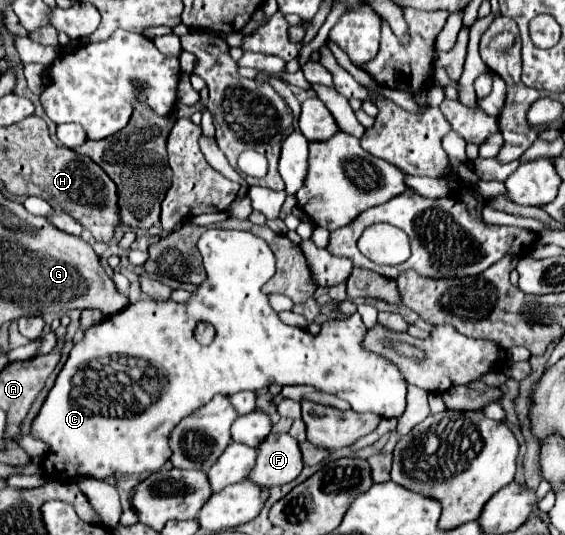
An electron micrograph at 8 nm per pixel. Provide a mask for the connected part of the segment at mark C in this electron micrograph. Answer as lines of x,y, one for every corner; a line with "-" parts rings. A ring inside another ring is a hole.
206,229
198,241
198,251
202,255
202,263
204,263
204,269
206,269
206,281
200,283
196,289
192,289
192,295
186,303
176,303
176,301
154,301
154,299
146,299
146,301
136,301
136,303
130,303
130,309
124,309
116,315
110,315
106,317
100,325
92,325
92,329
86,329
84,331
84,337
80,343
76,343
70,351
70,357
68,361
64,363
64,369
60,371
58,379
56,379
56,385
50,389
38,417
34,419
32,423
32,435
36,439
42,439
44,443
50,445
50,451
48,451
48,457
50,461
58,461
58,477
60,479
74,479
74,477
82,477
82,475
92,475
96,479
104,479
104,477
110,477
114,473
124,473
124,475
142,475
142,473
156,473
162,469
162,465
170,459
172,451
168,447
168,435
170,431
176,427
176,423
180,419
184,419
186,415
190,415
192,411
196,411
198,407
202,407
204,403
208,403
214,395
222,393
222,395
234,395
238,391
258,391
262,387
268,387
272,383
278,383
278,385
312,385
312,387
318,387
326,393
332,393
344,401
348,401
352,405
354,411
358,413
364,413
364,411
372,411
372,413
378,413
382,417
400,417
406,409
406,383
404,383
404,377
402,373
392,365
388,363
386,359
374,355
374,353
368,353
362,349
362,337
366,333
366,325
362,323
360,315
354,313
354,315
348,315
344,318
335,318
332,321
326,321
322,325
322,331
320,335
310,335
308,331
300,329
300,327
290,327
286,323
280,321
278,313
270,307
268,303
268,297
260,291
260,287
274,275
274,253
270,251
268,243
248,231
230,231
230,229
-
198,323
210,323
214,329
216,329
216,337
214,341
208,345
208,347
202,347
196,339
194,339
194,329
-
136,359
142,359
146,365
136,365

